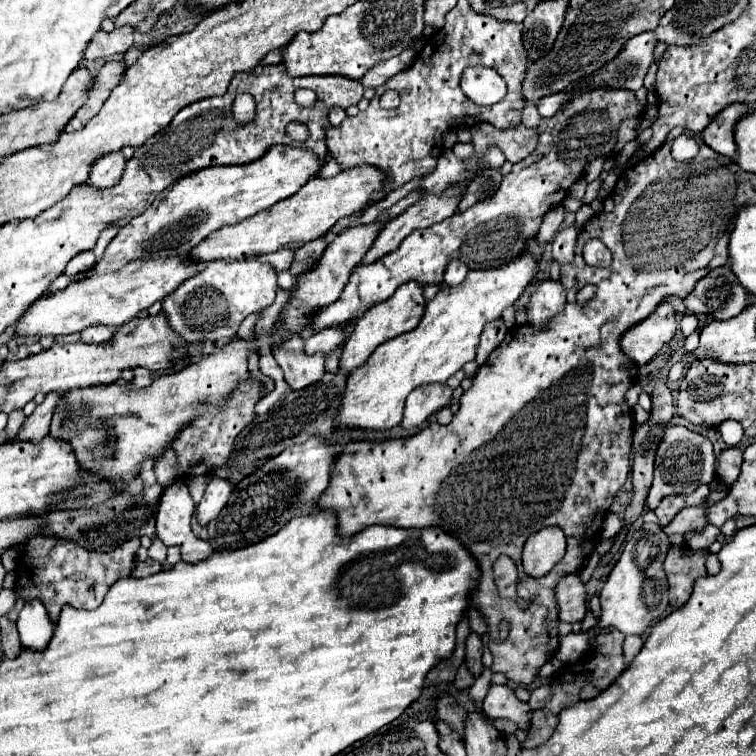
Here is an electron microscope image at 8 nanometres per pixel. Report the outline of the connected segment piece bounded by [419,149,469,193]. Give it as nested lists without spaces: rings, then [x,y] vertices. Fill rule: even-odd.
[[[444,149],[437,159],[437,167],[431,175],[421,179],[421,189],[431,193],[441,193],[449,183],[465,183],[469,177],[465,175],[465,161],[457,159],[451,149]]]

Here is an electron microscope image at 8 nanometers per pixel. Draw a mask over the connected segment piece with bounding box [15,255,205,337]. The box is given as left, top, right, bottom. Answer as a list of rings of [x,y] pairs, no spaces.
[[[169,255],[157,259],[137,259],[113,273],[103,273],[97,277],[85,277],[71,281],[65,289],[53,295],[39,297],[17,323],[15,333],[19,335],[67,335],[85,329],[91,323],[103,325],[123,325],[131,321],[139,311],[149,309],[155,301],[165,299],[173,289],[177,289],[187,277],[197,275],[205,269],[203,261],[191,261],[189,255]]]

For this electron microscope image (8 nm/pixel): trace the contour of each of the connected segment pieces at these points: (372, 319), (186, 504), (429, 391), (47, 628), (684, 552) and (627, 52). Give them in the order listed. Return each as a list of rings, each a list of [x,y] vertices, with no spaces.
[[[409,281],[409,283],[403,283],[395,291],[395,295],[389,297],[385,303],[377,303],[375,307],[367,309],[365,315],[361,319],[357,319],[357,323],[353,327],[353,333],[347,337],[347,341],[341,347],[339,369],[351,373],[353,369],[361,367],[381,343],[389,341],[389,339],[393,339],[393,337],[397,337],[401,333],[407,333],[407,331],[415,329],[417,323],[421,321],[423,307],[425,307],[425,299],[423,299],[421,285],[417,285],[415,281]]]
[[[175,481],[173,485],[163,489],[163,495],[157,503],[157,537],[169,547],[181,547],[181,559],[187,563],[203,561],[213,553],[213,547],[193,535],[191,531],[191,515],[195,503],[187,491],[185,481]]]
[[[457,371],[445,383],[429,383],[429,385],[413,389],[413,393],[409,393],[409,397],[407,397],[401,425],[405,429],[417,427],[423,421],[427,421],[431,417],[431,413],[447,407],[453,399],[453,391],[459,387],[463,377],[465,377],[465,373]]]
[[[31,599],[23,605],[17,619],[17,629],[21,635],[21,645],[29,645],[31,649],[45,649],[49,637],[53,635],[53,621],[41,599]]]
[[[685,545],[669,549],[663,569],[665,569],[667,581],[669,581],[669,605],[673,609],[685,605],[693,593],[695,579],[707,575],[703,555],[707,559],[709,551],[707,549],[705,549],[705,553],[703,553],[703,549],[693,551]]]
[[[653,31],[641,33],[621,49],[621,53],[609,61],[607,67],[593,73],[585,81],[581,81],[581,89],[595,89],[595,87],[615,87],[615,89],[629,89],[637,91],[643,87],[643,77],[653,61],[653,47],[657,37]]]

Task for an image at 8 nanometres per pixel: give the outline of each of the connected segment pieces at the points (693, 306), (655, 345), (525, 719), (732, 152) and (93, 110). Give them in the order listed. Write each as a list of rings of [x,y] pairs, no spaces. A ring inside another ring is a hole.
[[[725,267],[713,269],[709,275],[697,281],[695,289],[683,299],[687,313],[713,315],[713,319],[735,317],[747,305],[747,291],[733,277],[733,271]]]
[[[669,303],[657,305],[657,309],[637,325],[629,327],[621,335],[621,351],[635,361],[637,365],[645,365],[651,361],[657,351],[675,335],[677,317]]]
[[[491,685],[487,697],[483,699],[483,711],[489,719],[509,719],[517,723],[519,729],[527,729],[531,723],[531,707],[519,701],[511,687]]]
[[[745,103],[729,105],[725,107],[705,129],[703,129],[703,141],[715,149],[717,153],[735,159],[737,157],[737,143],[735,143],[735,125],[739,119],[747,113],[751,113],[753,107]]]
[[[109,61],[105,63],[99,73],[95,75],[95,85],[89,93],[89,99],[83,107],[79,107],[79,111],[73,115],[73,119],[69,121],[67,127],[83,127],[91,117],[97,115],[97,111],[101,109],[105,97],[109,97],[111,89],[121,81],[121,73],[125,71],[125,65],[123,63],[117,63],[117,61]]]

